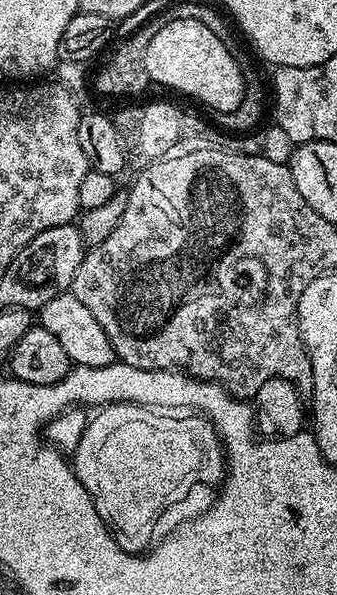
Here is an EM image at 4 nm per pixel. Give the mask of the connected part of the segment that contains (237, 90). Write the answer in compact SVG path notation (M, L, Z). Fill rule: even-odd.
M172 21L154 34L153 39L145 49L143 67L147 71L147 78L152 84L160 83L163 87L172 87L207 107L212 107L215 113L237 109L241 104L244 88L244 68L239 68L238 58L222 44L220 38L198 21Z

